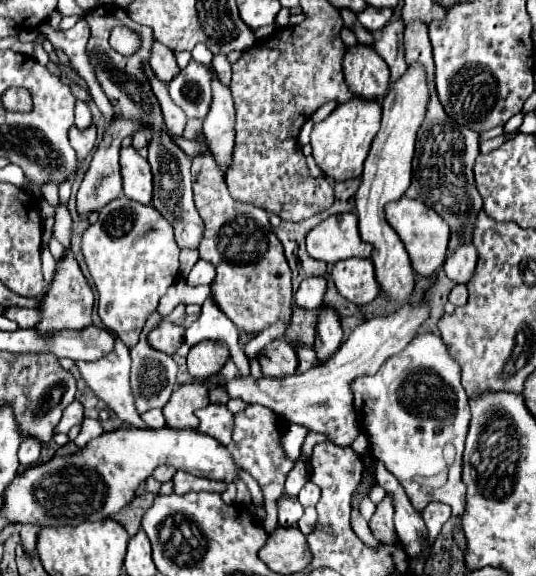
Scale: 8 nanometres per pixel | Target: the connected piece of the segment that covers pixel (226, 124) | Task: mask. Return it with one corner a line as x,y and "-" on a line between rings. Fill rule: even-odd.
217,77
211,81
211,109
203,121
203,133
211,145
211,151
223,171
231,165
231,151
235,141
235,107
231,99
231,89
223,85

